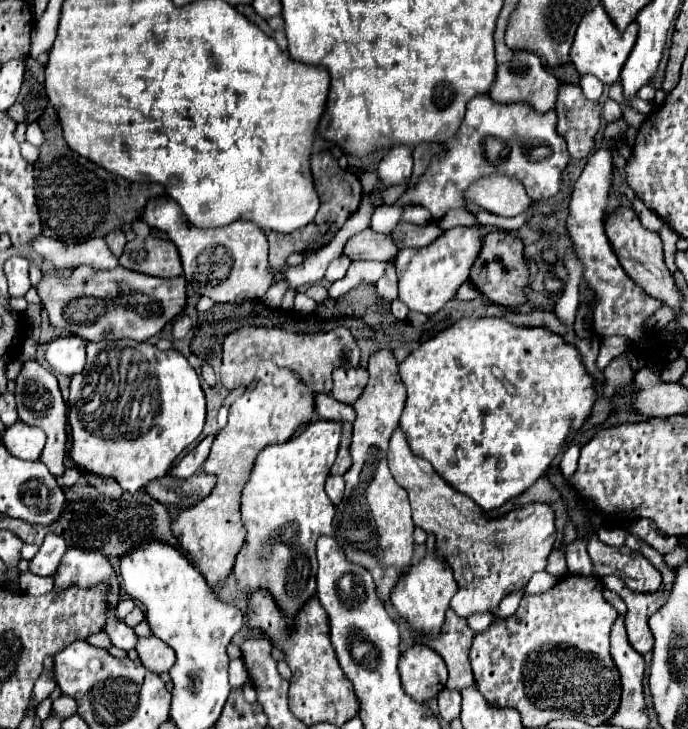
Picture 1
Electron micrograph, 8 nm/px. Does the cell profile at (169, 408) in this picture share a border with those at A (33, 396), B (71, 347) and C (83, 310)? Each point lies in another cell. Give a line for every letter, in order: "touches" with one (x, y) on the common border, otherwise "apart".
A: touches (66, 420)
B: touches (85, 362)
C: touches (118, 339)

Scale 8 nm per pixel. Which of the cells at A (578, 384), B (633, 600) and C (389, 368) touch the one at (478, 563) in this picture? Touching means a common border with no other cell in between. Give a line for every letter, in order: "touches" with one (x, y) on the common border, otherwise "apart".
A: touches (439, 475)
B: apart
C: touches (395, 478)

